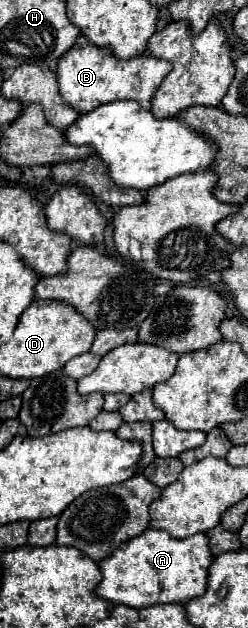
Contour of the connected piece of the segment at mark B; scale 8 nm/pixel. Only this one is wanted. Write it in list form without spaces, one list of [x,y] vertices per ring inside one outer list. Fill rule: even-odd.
[[[93,44],[73,46],[69,48],[57,62],[57,84],[65,104],[73,106],[79,114],[89,112],[105,102],[115,100],[149,100],[153,90],[161,84],[161,78],[169,74],[169,62],[161,58],[153,58],[149,54],[141,54],[129,60],[117,60],[109,54],[109,50],[99,50]]]

